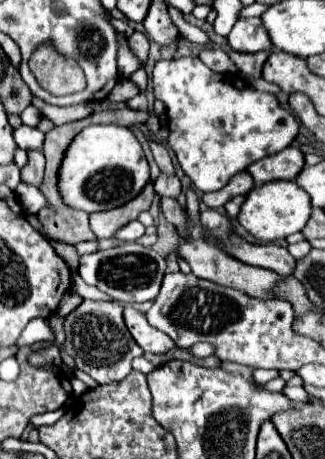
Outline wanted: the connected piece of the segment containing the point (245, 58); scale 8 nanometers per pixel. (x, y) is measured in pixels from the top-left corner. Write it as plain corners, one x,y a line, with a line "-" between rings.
231,51
229,53
229,57
237,65
239,73
255,77
255,79
261,77
263,63
267,61
269,55
271,55
271,51
261,51
261,53
237,53
237,51

